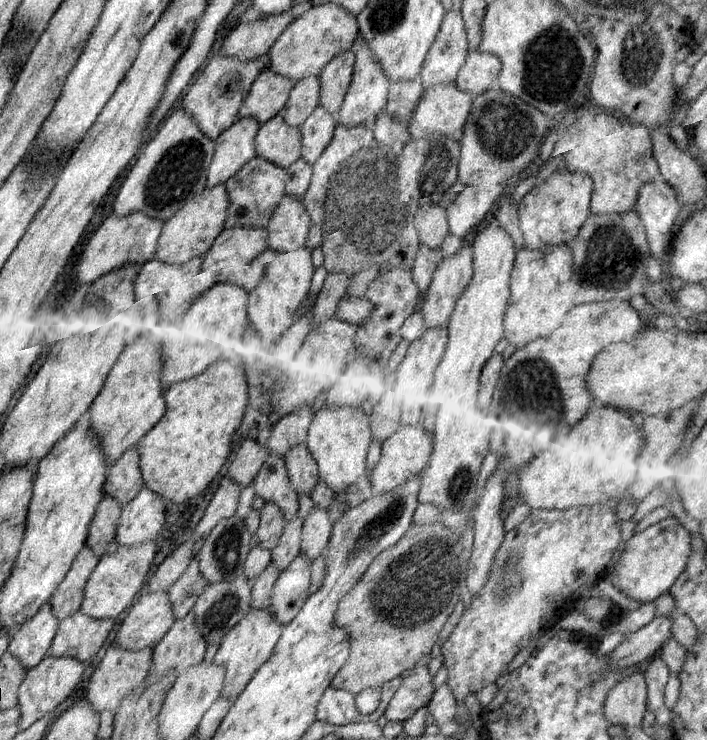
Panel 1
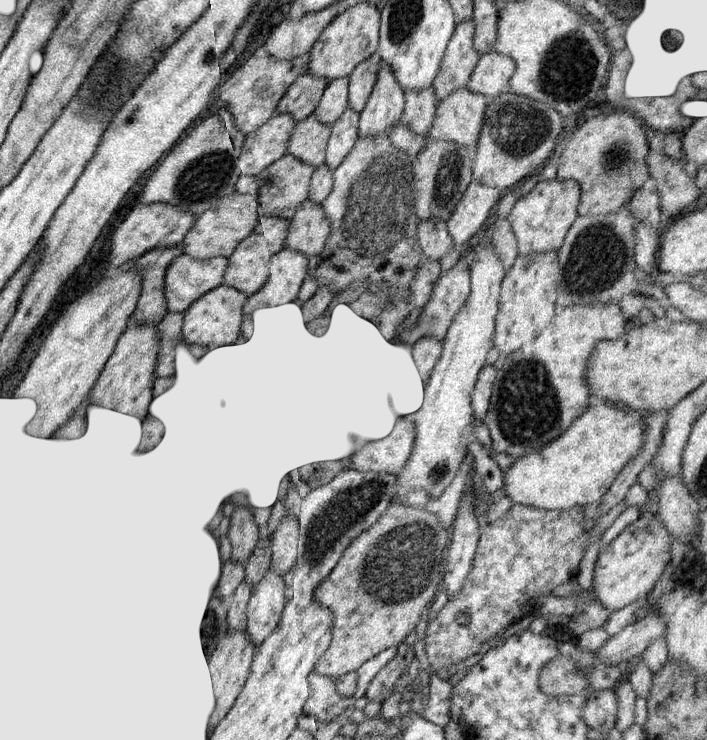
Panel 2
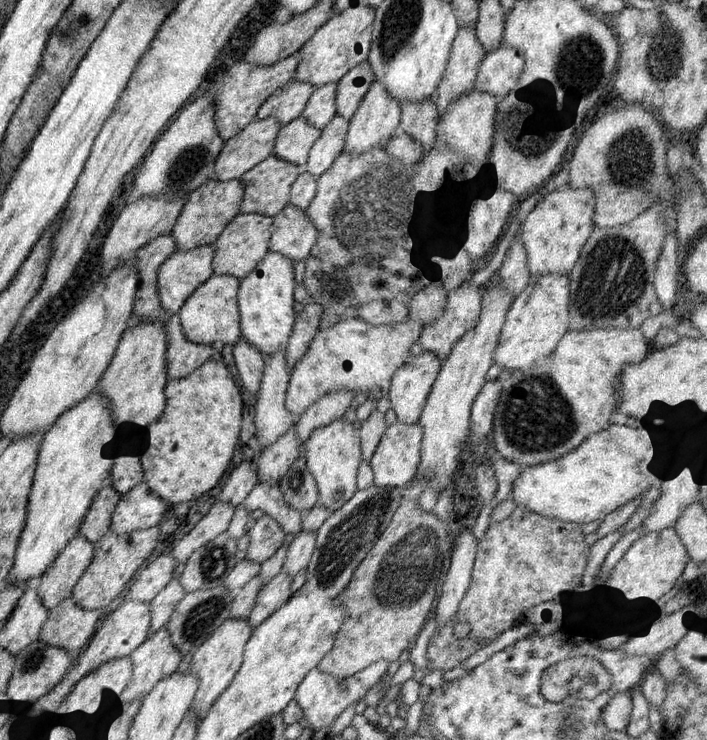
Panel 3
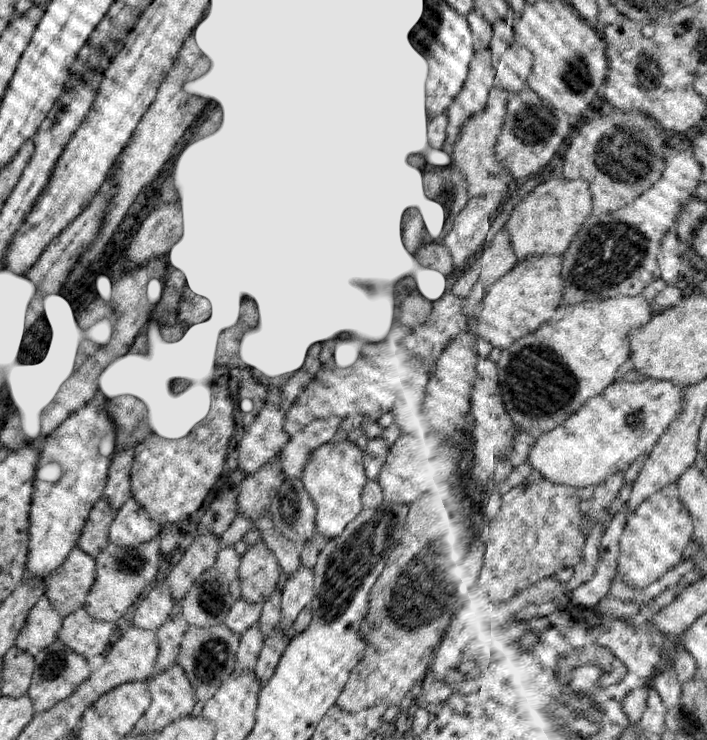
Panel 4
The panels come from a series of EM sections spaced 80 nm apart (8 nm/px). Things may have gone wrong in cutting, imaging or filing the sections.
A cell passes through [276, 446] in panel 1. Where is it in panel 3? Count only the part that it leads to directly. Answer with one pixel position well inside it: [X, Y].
[275, 461]

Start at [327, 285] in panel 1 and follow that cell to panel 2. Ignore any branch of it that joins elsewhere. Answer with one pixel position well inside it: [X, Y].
[316, 307]

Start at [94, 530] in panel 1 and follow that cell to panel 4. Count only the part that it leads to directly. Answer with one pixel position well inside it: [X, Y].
[93, 538]

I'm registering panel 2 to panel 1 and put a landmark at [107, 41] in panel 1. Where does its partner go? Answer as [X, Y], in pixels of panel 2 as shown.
[122, 50]

